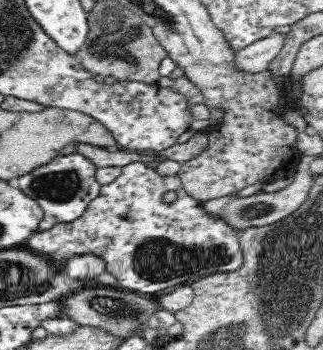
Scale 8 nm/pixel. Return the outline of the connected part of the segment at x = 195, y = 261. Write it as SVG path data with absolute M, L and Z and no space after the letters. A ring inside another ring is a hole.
M135 161L135 163L129 163L127 166L122 168L121 176L114 179L111 183L101 186L99 197L89 202L87 209L83 212L81 217L74 219L70 222L58 223L48 230L35 232L32 234L25 245L24 249L30 249L32 253L45 257L50 261L53 261L58 267L59 272L63 272L63 263L71 257L71 255L96 255L105 260L105 269L111 275L116 278L116 289L124 289L125 291L135 291L140 295L152 296L157 291L163 291L163 289L169 289L169 287L175 286L190 286L195 283L199 278L204 278L213 275L215 272L230 272L238 270L243 263L243 252L240 250L238 242L239 231L235 231L232 227L227 225L226 221L223 221L220 217L212 217L204 211L202 202L191 197L185 190L180 177L176 174L175 176L161 176L157 174L157 170L147 167L145 161ZM166 191L175 191L177 193L177 199L172 203L163 202L163 194Z

